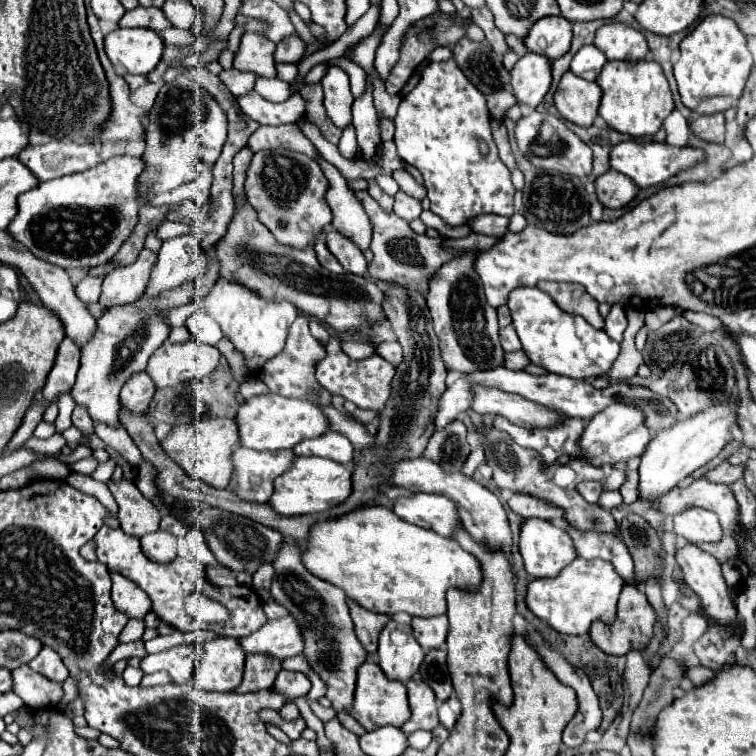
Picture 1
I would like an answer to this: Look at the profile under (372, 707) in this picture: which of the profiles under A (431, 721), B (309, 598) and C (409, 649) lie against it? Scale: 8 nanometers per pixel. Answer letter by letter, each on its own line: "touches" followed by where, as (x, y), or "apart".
A: touches (408, 705)
B: touches (353, 697)
C: touches (385, 675)

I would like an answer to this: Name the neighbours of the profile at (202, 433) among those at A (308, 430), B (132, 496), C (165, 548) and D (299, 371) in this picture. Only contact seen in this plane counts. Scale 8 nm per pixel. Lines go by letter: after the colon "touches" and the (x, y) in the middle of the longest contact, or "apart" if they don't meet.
A: touches (236, 431)
B: apart
C: apart
D: apart

